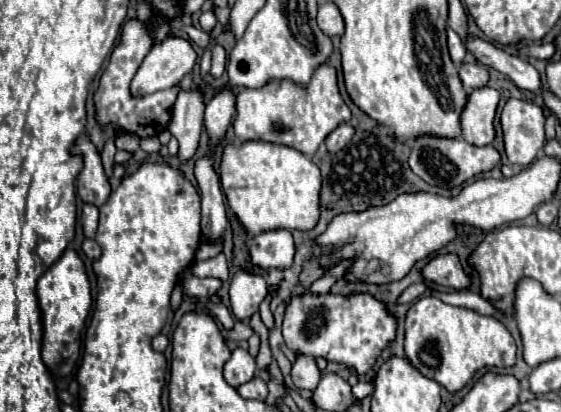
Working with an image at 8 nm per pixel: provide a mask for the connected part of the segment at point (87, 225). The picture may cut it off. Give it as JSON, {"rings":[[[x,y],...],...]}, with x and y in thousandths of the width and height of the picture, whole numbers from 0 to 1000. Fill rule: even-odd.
{"rings":[[[152,498],[152,502],[148,502],[144,536],[148,536],[148,566],[152,566],[155,580],[166,580],[166,575],[169,575],[173,527],[176,527],[176,512],[173,512],[169,498]]]}

